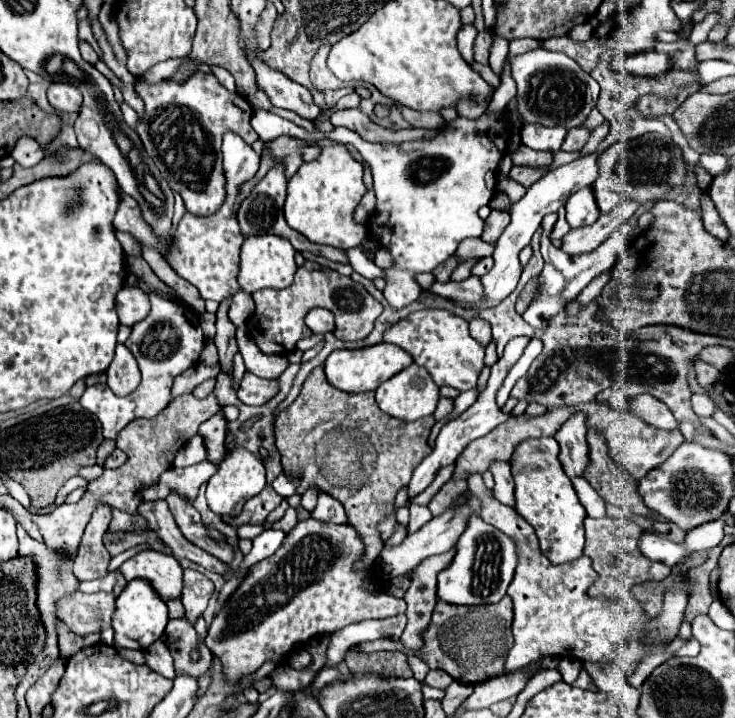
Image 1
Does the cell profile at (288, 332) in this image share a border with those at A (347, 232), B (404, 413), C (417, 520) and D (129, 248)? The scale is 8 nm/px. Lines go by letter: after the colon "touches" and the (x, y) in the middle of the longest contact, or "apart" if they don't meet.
A: apart
B: apart
C: apart
D: apart

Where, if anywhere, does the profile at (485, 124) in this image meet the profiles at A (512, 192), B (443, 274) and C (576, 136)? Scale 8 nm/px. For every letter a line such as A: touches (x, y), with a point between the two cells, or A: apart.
A: touches (496, 182)
B: touches (442, 262)
C: apart

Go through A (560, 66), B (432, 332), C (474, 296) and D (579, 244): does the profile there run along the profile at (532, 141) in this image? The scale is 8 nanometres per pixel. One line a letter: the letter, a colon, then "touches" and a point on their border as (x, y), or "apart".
A: touches (533, 122)
B: apart
C: apart
D: apart

